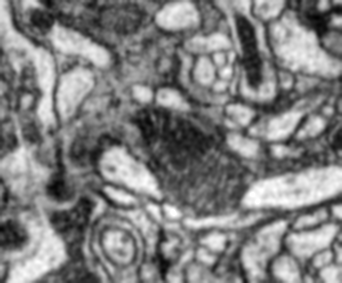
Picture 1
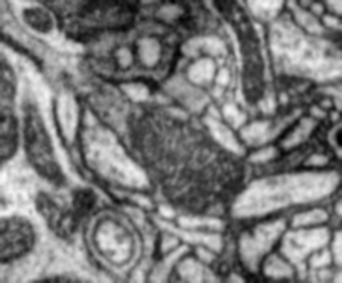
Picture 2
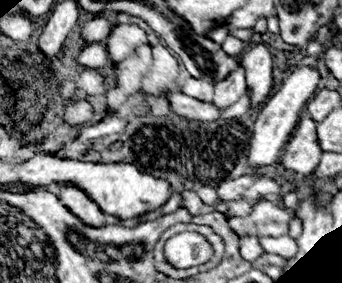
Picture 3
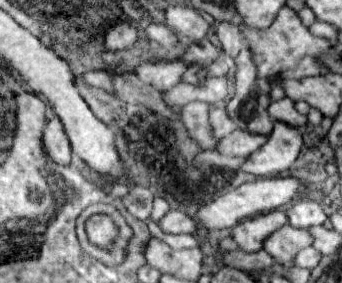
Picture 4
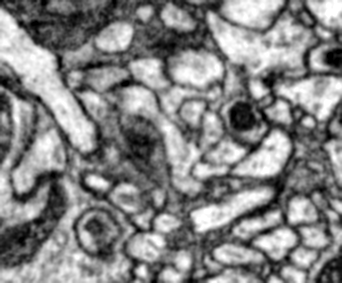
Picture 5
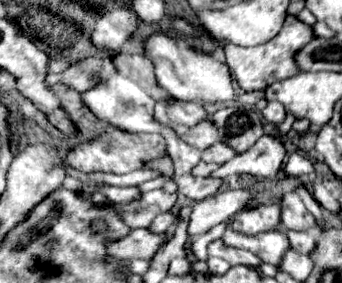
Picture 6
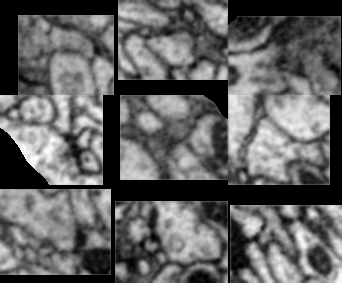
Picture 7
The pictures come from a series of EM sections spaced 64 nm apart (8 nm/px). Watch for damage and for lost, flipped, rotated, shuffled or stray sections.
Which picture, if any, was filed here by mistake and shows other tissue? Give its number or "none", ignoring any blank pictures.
none

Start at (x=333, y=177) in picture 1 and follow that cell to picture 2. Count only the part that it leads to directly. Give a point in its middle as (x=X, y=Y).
(x=270, y=195)

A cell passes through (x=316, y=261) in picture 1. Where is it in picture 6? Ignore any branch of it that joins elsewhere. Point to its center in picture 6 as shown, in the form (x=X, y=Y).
(x=297, y=266)

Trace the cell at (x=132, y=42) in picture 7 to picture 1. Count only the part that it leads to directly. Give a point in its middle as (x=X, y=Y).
(x=301, y=244)

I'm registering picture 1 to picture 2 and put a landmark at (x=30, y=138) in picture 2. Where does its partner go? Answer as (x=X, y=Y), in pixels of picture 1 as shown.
(x=30, y=138)

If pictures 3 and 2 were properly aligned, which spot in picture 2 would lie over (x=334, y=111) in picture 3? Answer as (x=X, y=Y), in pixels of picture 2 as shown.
(x=310, y=228)

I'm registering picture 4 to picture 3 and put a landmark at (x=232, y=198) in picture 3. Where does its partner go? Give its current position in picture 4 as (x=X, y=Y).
(x=177, y=229)

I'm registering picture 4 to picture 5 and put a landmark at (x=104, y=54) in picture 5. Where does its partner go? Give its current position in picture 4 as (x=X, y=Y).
(x=106, y=54)

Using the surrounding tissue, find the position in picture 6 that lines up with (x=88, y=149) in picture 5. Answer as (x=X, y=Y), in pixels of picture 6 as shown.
(x=90, y=152)

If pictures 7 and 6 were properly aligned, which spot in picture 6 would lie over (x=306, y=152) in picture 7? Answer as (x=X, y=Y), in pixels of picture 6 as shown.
(x=283, y=40)

